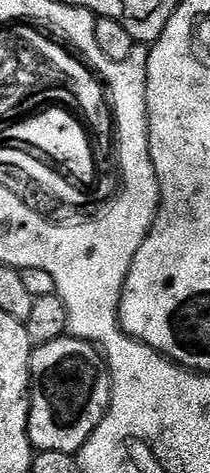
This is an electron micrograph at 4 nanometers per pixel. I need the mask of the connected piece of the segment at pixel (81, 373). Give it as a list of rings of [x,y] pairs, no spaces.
[[[70,335],[53,339],[44,345],[37,345],[31,351],[31,410],[29,411],[29,439],[31,448],[39,453],[57,451],[58,453],[78,454],[83,446],[97,431],[105,411],[111,402],[111,373],[103,354],[88,341]]]

